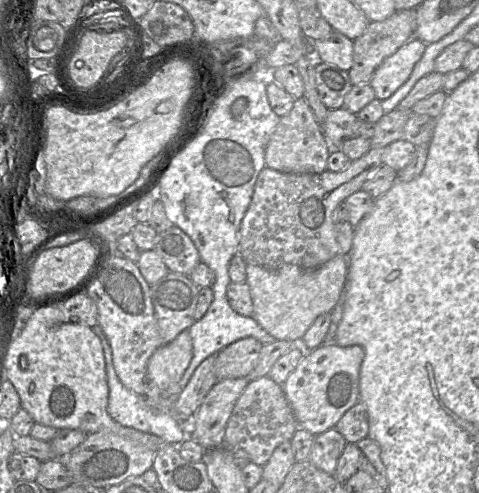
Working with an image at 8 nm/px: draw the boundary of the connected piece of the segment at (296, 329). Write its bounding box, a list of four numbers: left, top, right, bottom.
[246,253,347,342]

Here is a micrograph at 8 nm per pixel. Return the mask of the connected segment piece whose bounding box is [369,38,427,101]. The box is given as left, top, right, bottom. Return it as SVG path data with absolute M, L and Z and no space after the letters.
M412 38L379 65L369 82L378 100L389 98L406 82L426 45L423 41Z

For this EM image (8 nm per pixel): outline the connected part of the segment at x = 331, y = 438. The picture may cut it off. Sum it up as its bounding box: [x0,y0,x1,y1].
[308,428,346,475]

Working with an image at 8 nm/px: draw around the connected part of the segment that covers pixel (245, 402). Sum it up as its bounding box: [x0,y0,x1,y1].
[224,376,299,466]

